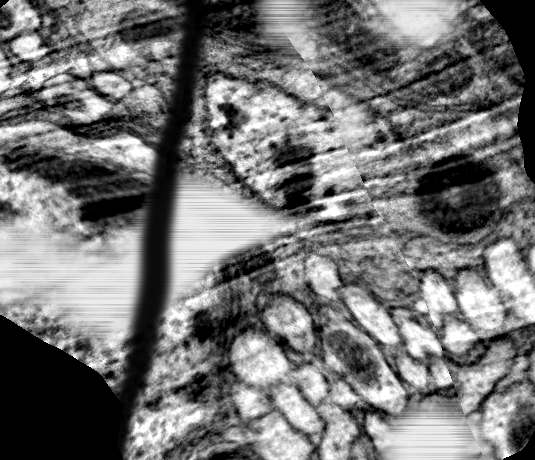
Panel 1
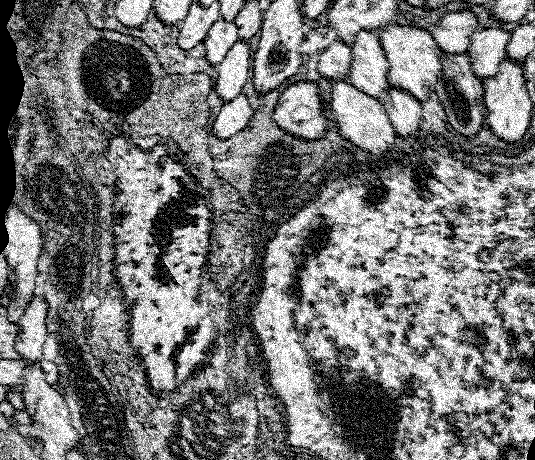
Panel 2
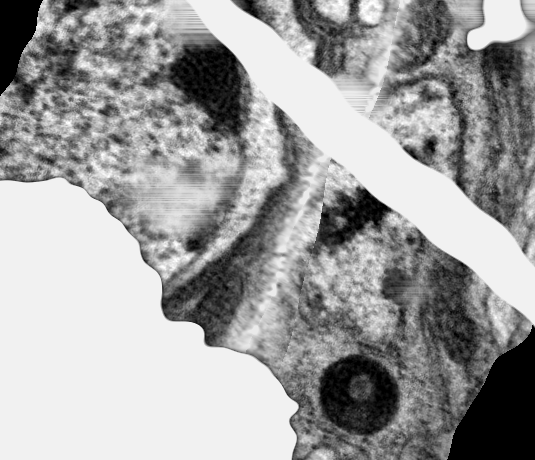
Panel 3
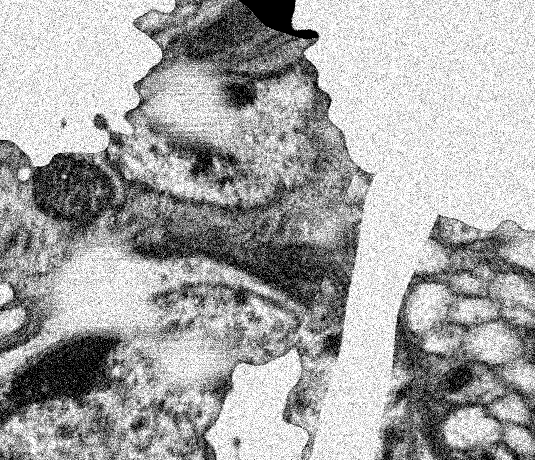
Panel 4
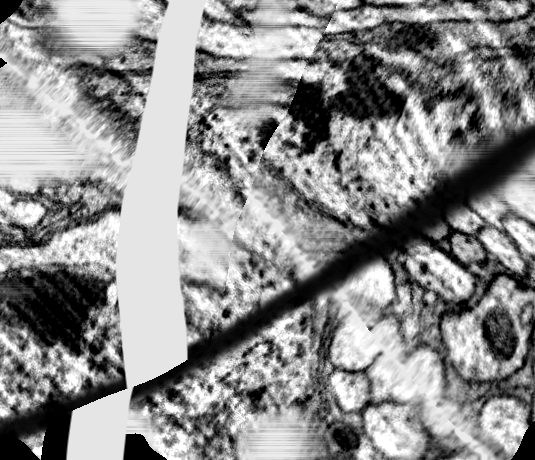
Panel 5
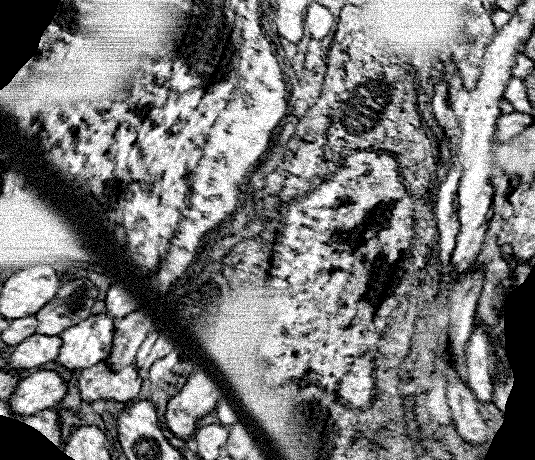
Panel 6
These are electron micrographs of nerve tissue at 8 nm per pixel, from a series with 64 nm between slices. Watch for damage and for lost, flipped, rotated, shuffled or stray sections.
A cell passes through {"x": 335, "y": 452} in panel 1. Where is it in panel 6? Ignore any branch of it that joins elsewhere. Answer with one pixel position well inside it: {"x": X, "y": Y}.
{"x": 97, "y": 382}

